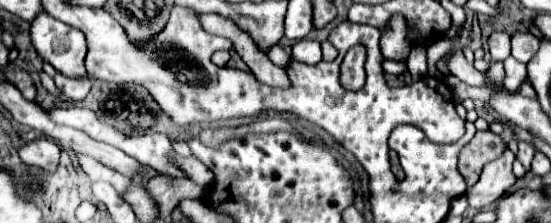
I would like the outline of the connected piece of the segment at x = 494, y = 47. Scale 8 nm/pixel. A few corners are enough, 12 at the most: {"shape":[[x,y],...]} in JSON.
{"shape":[[509,33],[489,37],[493,61],[505,61],[511,55]]}

